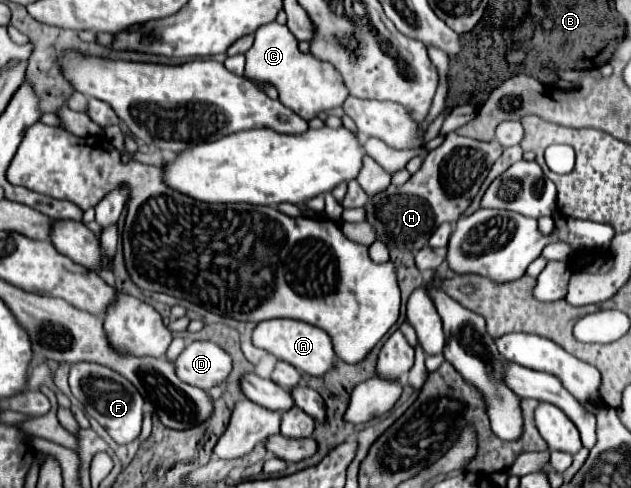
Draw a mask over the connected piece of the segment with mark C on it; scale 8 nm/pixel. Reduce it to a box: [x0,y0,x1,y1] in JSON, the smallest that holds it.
[244,21,348,121]

